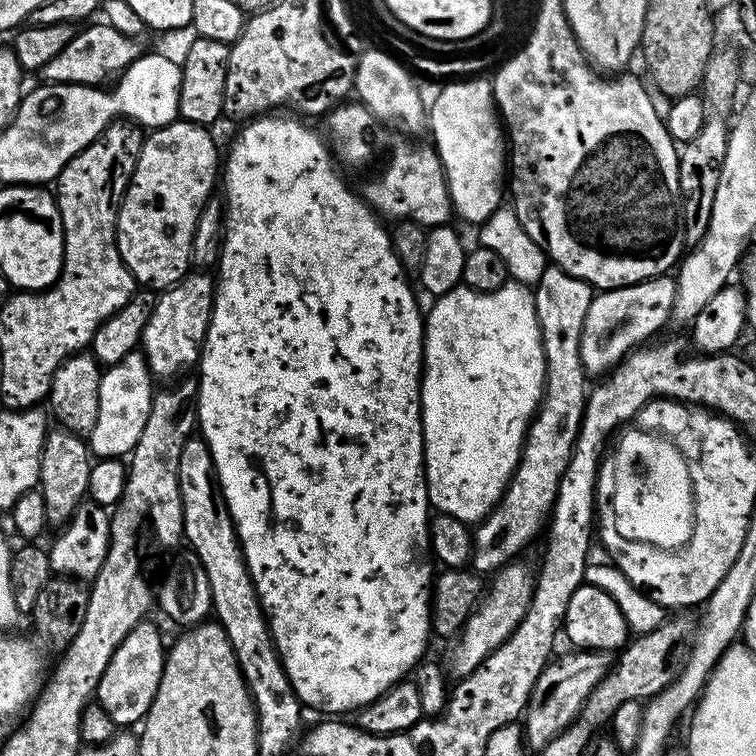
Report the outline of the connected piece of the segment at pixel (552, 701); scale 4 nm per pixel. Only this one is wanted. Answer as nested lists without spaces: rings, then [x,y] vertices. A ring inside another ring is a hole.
[[[568,650],[560,656],[555,657],[554,664],[564,673],[559,679],[551,672],[545,670],[537,678],[537,687],[546,688],[546,698],[542,699],[536,706],[531,705],[525,713],[522,722],[522,734],[527,744],[534,752],[539,752],[555,737],[563,732],[579,716],[583,704],[588,700],[589,694],[596,688],[598,682],[606,671],[605,660],[599,653],[584,650]]]

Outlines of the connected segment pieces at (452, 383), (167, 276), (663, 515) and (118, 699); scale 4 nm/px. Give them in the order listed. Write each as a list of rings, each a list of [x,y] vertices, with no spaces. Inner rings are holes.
[[[509,282],[493,292],[475,292],[463,286],[450,290],[445,296],[435,297],[432,309],[427,309],[424,322],[424,375],[420,381],[420,416],[424,420],[424,480],[428,483],[428,502],[437,513],[452,515],[463,520],[468,526],[475,525],[491,512],[500,501],[500,496],[512,480],[514,470],[524,449],[524,437],[541,400],[544,399],[544,379],[546,378],[546,354],[542,346],[542,334],[536,310],[536,298],[531,287],[517,282]],[[480,390],[494,390],[496,394],[478,394]]]
[[[177,118],[165,128],[149,131],[144,138],[134,174],[128,183],[120,209],[116,215],[116,245],[124,265],[130,270],[133,281],[148,290],[173,288],[183,280],[192,264],[194,230],[206,205],[213,199],[212,187],[217,187],[218,173],[222,168],[222,156],[216,153],[216,144],[207,127],[191,124]]]
[[[631,427],[621,431],[619,436],[616,449],[600,461],[596,473],[595,506],[604,507],[613,530],[621,537],[654,544],[680,543],[688,536],[688,480],[684,480],[684,460],[680,460],[664,440],[652,440],[652,436],[644,436],[644,432],[636,432]]]
[[[141,621],[117,646],[94,693],[97,704],[120,728],[128,728],[132,726],[130,724],[137,725],[143,721],[153,704],[158,682],[161,681],[166,648],[162,646],[162,636],[157,626],[150,621]]]

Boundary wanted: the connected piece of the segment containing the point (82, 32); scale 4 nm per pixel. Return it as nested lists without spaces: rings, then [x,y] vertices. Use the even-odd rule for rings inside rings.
[[[107,22],[100,24],[89,23],[89,28],[81,27],[76,35],[46,62],[46,66],[38,69],[45,85],[49,84],[83,84],[85,86],[100,86],[113,78],[119,77],[142,54],[141,41],[132,39],[126,34],[119,33],[114,26]],[[112,76],[112,77],[111,77]]]

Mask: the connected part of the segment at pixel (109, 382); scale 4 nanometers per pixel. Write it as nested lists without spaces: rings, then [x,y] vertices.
[[[137,350],[126,354],[122,362],[107,365],[100,373],[98,386],[98,422],[94,422],[94,430],[88,433],[86,443],[93,457],[100,460],[115,460],[127,457],[138,446],[138,438],[142,438],[142,429],[146,427],[146,418],[150,418],[150,406],[154,395],[154,377],[148,368],[143,351]]]

